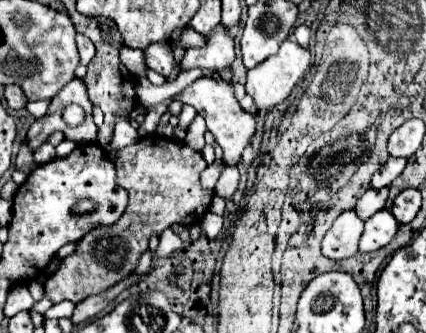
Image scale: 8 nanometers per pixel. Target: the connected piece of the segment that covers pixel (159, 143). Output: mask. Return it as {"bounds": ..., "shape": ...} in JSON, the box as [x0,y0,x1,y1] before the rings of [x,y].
{"bounds":[44,135,214,303],"shape":[[[160,135],[142,137],[134,145],[120,149],[114,165],[118,171],[118,185],[130,193],[128,207],[116,223],[100,225],[84,235],[78,241],[78,249],[62,259],[56,273],[44,283],[46,297],[52,303],[64,299],[80,303],[116,285],[134,273],[140,255],[148,249],[150,235],[160,235],[172,223],[186,223],[186,227],[198,223],[214,197],[212,191],[200,185],[200,173],[206,167],[204,157],[186,143],[174,139],[164,139]]]}

